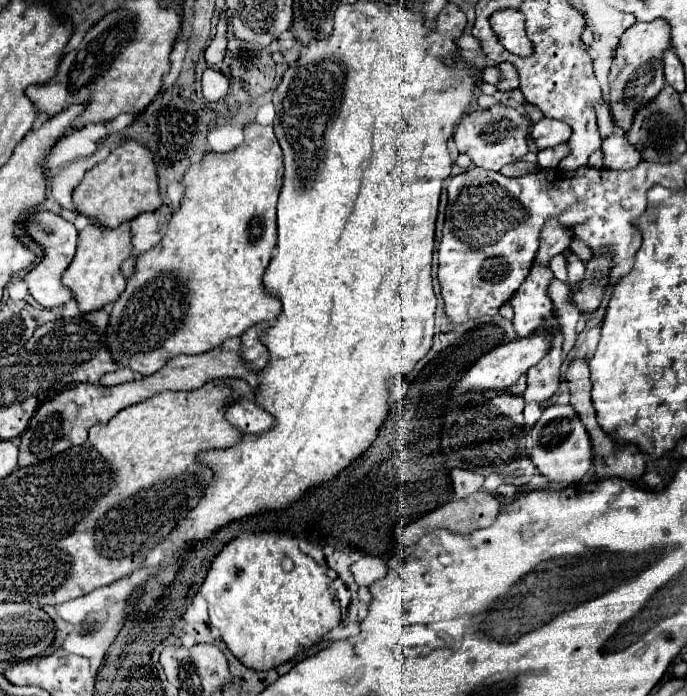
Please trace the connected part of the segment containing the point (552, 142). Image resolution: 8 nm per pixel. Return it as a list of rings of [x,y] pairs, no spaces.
[[[542,118],[540,122],[536,122],[532,126],[532,140],[534,144],[538,146],[538,150],[544,150],[544,148],[552,148],[552,146],[558,146],[562,142],[568,142],[570,138],[570,130],[568,124],[560,122],[560,120],[552,120],[552,118]]]

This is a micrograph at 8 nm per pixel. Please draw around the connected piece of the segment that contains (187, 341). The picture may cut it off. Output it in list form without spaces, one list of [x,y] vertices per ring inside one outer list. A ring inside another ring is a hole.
[[[248,124],[244,128],[244,142],[228,152],[228,154],[206,154],[202,158],[202,162],[192,164],[186,174],[184,174],[184,196],[180,202],[180,208],[174,212],[174,216],[170,218],[166,232],[160,240],[160,244],[156,244],[152,250],[140,254],[136,258],[136,266],[134,266],[134,276],[126,280],[126,290],[120,294],[118,302],[112,308],[112,316],[108,322],[108,350],[112,354],[112,358],[122,364],[132,368],[134,372],[148,376],[156,370],[160,370],[172,356],[178,354],[204,354],[216,346],[222,344],[222,340],[232,338],[232,336],[242,336],[244,330],[248,330],[250,326],[256,326],[260,322],[272,322],[278,314],[280,314],[280,302],[272,300],[272,296],[264,296],[264,288],[262,288],[262,274],[264,268],[268,266],[270,258],[272,258],[272,250],[276,246],[276,200],[282,188],[282,150],[280,144],[274,136],[274,128],[272,126],[260,126],[260,124]]]

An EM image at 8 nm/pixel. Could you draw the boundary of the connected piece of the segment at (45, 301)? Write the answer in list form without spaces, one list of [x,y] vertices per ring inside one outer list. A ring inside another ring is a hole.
[[[32,208],[22,224],[26,226],[24,228],[26,236],[32,238],[44,252],[42,260],[24,276],[32,298],[44,308],[64,306],[68,300],[72,300],[72,292],[68,292],[68,288],[64,288],[60,278],[74,258],[74,250],[76,250],[76,242],[78,242],[78,230],[74,228],[72,222],[64,220],[62,216],[52,214],[52,212],[44,212],[44,210],[38,210],[38,208]]]

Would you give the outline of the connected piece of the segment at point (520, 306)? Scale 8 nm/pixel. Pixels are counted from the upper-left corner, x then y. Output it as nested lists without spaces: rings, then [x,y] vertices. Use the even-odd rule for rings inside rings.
[[[534,264],[528,280],[520,286],[520,292],[512,296],[510,304],[514,308],[514,328],[520,338],[536,332],[544,322],[556,324],[552,318],[552,300],[548,298],[548,284],[554,274],[546,264]]]

